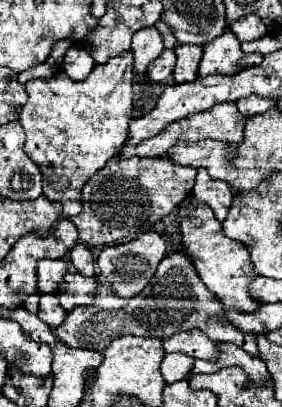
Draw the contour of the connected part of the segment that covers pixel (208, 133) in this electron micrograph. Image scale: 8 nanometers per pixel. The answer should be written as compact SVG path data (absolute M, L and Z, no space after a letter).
M222 102L222 104L216 104L214 108L206 110L206 112L198 112L198 114L190 114L182 120L176 120L172 122L170 126L166 126L160 134L152 136L152 138L146 138L138 144L126 144L120 152L118 158L132 158L132 156L138 156L138 158L162 158L168 154L170 146L178 144L178 142L184 142L184 140L190 140L190 142L198 142L198 140L206 140L206 138L212 138L212 140L220 140L220 142L242 142L242 130L244 130L244 124L246 124L246 118L238 112L236 104L234 102Z

